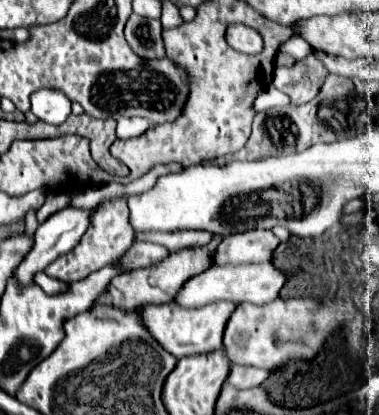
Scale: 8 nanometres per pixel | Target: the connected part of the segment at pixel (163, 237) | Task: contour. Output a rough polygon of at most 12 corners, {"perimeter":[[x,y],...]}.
{"perimeter":[[150,232],[140,240],[164,244],[170,252],[212,242],[208,232]]}

